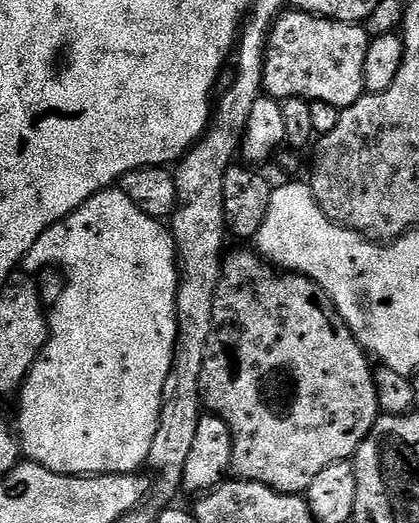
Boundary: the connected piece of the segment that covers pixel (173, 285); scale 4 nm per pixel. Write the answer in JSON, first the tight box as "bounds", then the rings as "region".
{"bounds":[16,189,180,475],"region":[[[107,189],[96,193],[91,199],[84,201],[84,205],[77,207],[71,215],[52,225],[39,237],[36,245],[32,245],[32,249],[24,260],[24,267],[27,267],[30,273],[45,271],[47,267],[55,265],[68,272],[66,288],[64,297],[60,297],[60,301],[56,301],[56,305],[49,312],[46,344],[26,375],[26,381],[22,384],[20,394],[17,396],[19,399],[16,434],[20,440],[21,454],[29,462],[38,463],[61,475],[133,475],[142,469],[142,466],[145,468],[150,458],[152,441],[156,437],[156,429],[160,421],[164,381],[168,381],[168,373],[172,369],[174,360],[174,346],[178,344],[180,264],[178,247],[174,243],[171,228],[165,222],[148,217],[148,213],[136,209],[136,205],[132,205],[132,201],[124,197],[121,189]]]}

